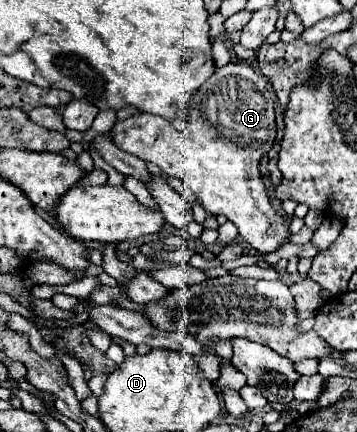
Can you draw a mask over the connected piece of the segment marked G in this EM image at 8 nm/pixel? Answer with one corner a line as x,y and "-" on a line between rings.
229,63
217,69
197,89
191,99
191,105
183,109
183,115
179,119
137,113
113,125
113,141
119,145
119,149
157,165
167,177
181,179
201,199
205,211
213,215
225,215
229,221
233,221
243,241
255,247
259,253
277,251
291,235
283,223
283,217
269,203
269,195
263,187
261,173
257,169
261,157
273,147
275,137
275,91
269,85
267,77
247,63

